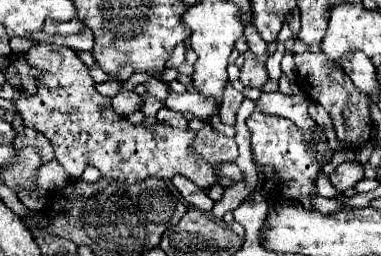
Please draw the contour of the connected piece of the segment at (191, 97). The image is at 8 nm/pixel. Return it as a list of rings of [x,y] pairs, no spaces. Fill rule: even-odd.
[[[169,91],[167,99],[165,99],[165,107],[179,111],[179,113],[193,113],[195,117],[207,117],[207,115],[215,115],[219,113],[219,107],[215,107],[215,101],[209,101],[197,93],[183,93],[177,95],[173,91]]]

